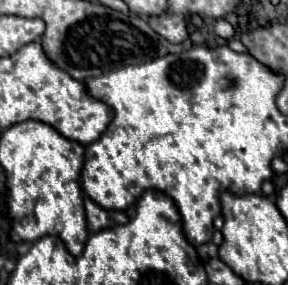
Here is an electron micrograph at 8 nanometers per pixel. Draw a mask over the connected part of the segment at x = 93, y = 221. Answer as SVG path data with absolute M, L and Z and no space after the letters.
M90 197L84 199L84 207L86 207L86 221L88 221L88 229L92 233L96 231L102 231L106 227L112 225L112 219L108 215L106 209L102 209L98 203L94 203Z

